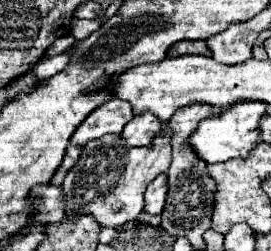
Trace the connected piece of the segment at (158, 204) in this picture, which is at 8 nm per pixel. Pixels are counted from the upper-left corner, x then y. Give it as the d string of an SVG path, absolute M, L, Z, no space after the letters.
M159 175L149 183L145 191L145 211L149 215L161 215L165 205L165 195L167 195L167 177Z

